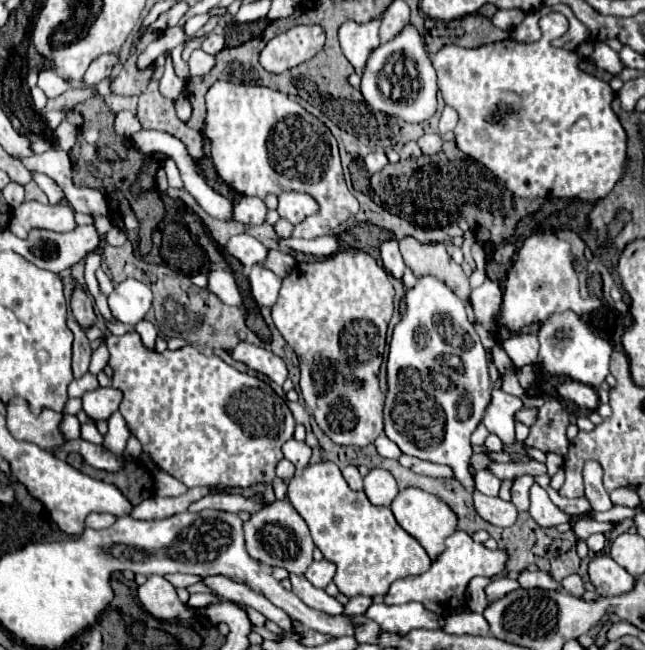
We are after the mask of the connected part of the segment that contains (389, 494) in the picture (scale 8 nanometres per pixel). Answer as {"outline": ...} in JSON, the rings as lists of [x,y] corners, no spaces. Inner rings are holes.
{"outline":[[[371,469],[365,477],[365,495],[373,505],[389,507],[397,497],[397,483],[385,469]]]}

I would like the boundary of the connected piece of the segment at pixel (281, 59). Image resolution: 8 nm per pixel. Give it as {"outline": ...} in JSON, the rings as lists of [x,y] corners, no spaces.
{"outline":[[[297,25],[267,43],[261,51],[261,65],[271,73],[283,73],[323,49],[325,33],[319,25]]]}

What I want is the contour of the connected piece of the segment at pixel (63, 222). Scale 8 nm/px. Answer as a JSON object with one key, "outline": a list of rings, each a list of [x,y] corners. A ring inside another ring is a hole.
{"outline":[[[24,201],[13,209],[9,229],[17,237],[27,237],[27,229],[51,229],[51,231],[67,231],[75,227],[73,209],[71,207],[53,207],[39,202]]]}

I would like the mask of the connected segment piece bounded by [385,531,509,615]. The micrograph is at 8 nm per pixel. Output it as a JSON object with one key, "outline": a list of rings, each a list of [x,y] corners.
{"outline":[[[455,531],[453,535],[449,535],[445,539],[445,551],[437,559],[431,561],[429,571],[425,571],[419,577],[395,581],[385,595],[385,603],[399,605],[399,603],[417,601],[425,609],[429,609],[437,615],[445,615],[445,605],[447,605],[447,615],[449,615],[465,603],[465,591],[467,591],[467,585],[473,577],[477,577],[477,575],[495,577],[495,575],[505,571],[507,561],[509,561],[509,555],[505,549],[487,549],[483,543],[475,543],[469,537],[469,533]]]}

